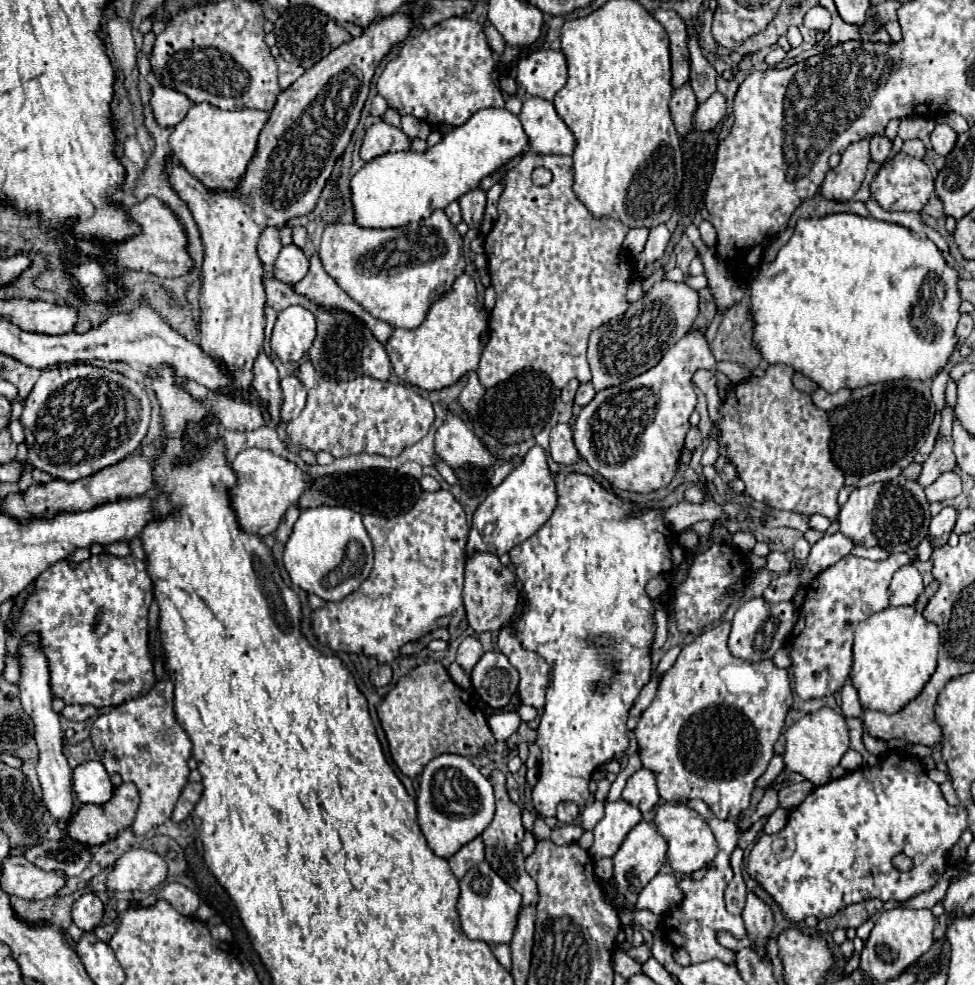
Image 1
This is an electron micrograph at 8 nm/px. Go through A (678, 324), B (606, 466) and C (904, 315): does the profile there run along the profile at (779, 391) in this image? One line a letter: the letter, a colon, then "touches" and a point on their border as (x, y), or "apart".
A: apart
B: touches (727, 393)
C: touches (783, 364)

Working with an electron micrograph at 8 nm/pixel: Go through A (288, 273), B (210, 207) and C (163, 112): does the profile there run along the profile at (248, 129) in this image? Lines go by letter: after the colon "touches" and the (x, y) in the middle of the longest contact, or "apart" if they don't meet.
A: apart
B: touches (239, 179)
C: touches (184, 116)

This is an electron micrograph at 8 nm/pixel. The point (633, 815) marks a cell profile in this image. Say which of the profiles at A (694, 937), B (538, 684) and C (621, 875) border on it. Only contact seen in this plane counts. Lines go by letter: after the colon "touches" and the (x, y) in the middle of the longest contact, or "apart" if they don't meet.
A: apart
B: apart
C: touches (625, 837)

